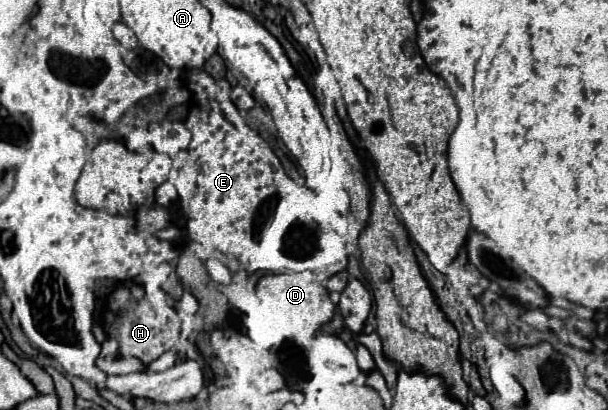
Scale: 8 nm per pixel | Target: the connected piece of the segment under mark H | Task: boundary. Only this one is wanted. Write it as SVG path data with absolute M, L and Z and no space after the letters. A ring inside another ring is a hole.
M121 284L115 288L115 292L107 300L107 334L111 334L119 344L121 344L121 354L123 356L137 356L143 360L143 364L153 362L159 358L165 350L173 346L173 340L177 340L180 335L181 321L173 308L163 305L159 308L159 313L155 315L153 308L145 302L145 292L137 284Z

